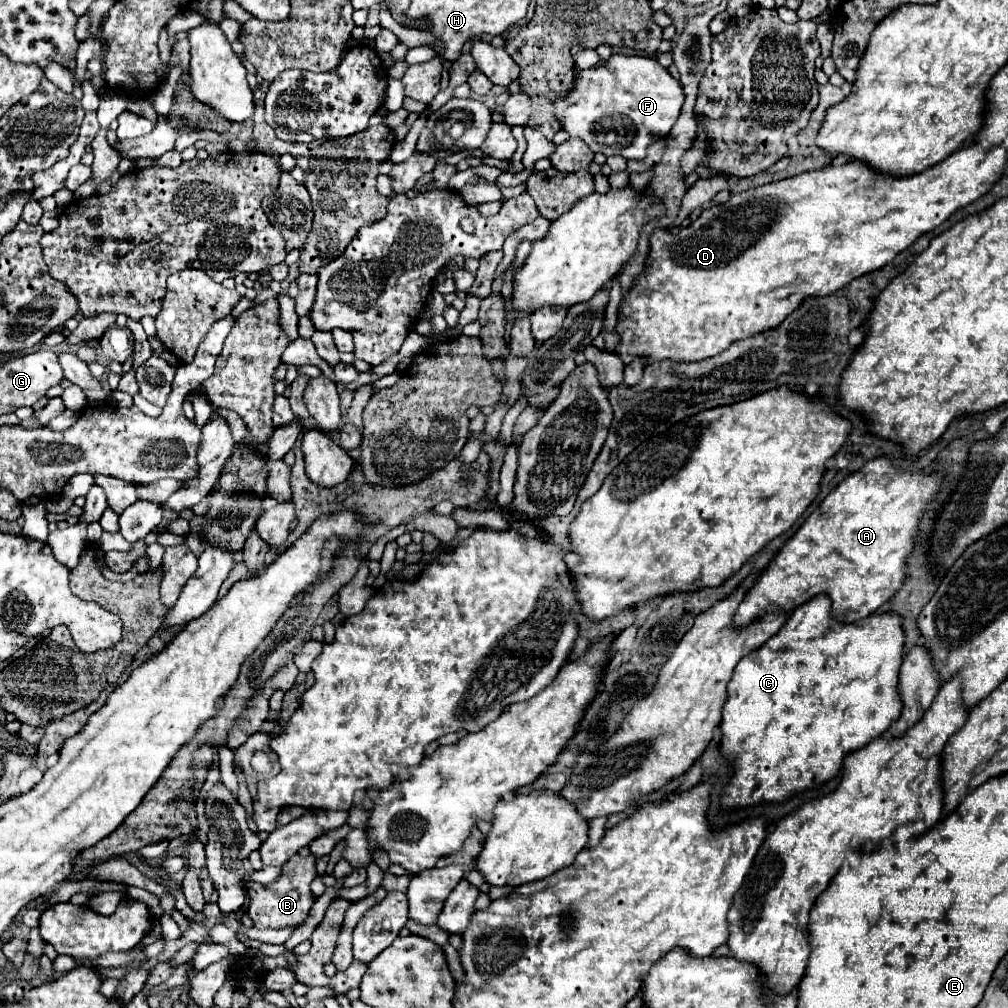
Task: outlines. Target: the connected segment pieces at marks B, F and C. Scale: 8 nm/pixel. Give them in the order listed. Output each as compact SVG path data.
M297 857L297 867L291 865L289 873L287 873L287 865L283 865L283 875L271 883L271 885L259 885L249 881L249 917L253 921L255 929L297 929L301 927L307 917L309 911L315 903L315 897L311 893L311 873L307 873L307 877L301 883L301 867L299 867L299 857Z
M611 55L609 61L601 61L595 67L581 71L575 79L575 87L569 97L559 99L555 105L557 117L563 129L571 137L583 139L591 151L601 151L605 155L621 155L625 159L643 159L647 147L655 135L667 135L681 113L685 95L681 83L657 63L657 59L643 55Z
M825 593L799 605L779 633L737 663L727 685L721 751L733 759L735 773L721 805L733 809L761 801L785 801L797 791L833 779L845 753L865 747L899 719L903 709L899 693L903 647L905 629L899 613L879 611L857 623L841 623L831 615L831 599Z

